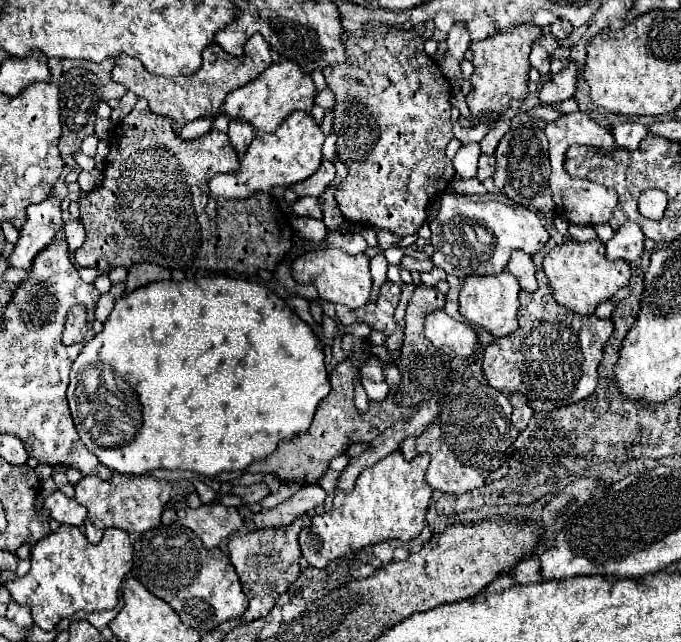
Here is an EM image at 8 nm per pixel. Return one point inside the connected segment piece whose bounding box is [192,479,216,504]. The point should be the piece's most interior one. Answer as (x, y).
(206, 494)

